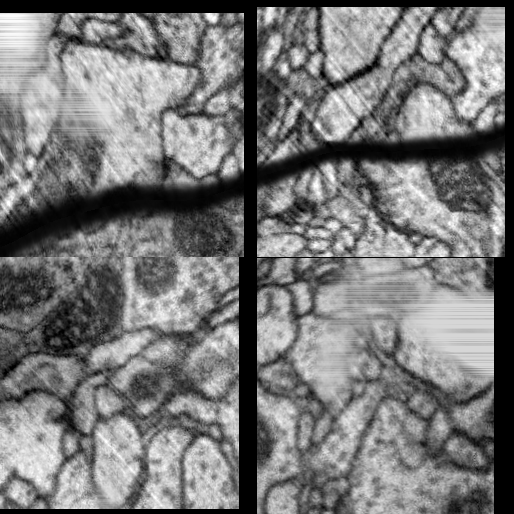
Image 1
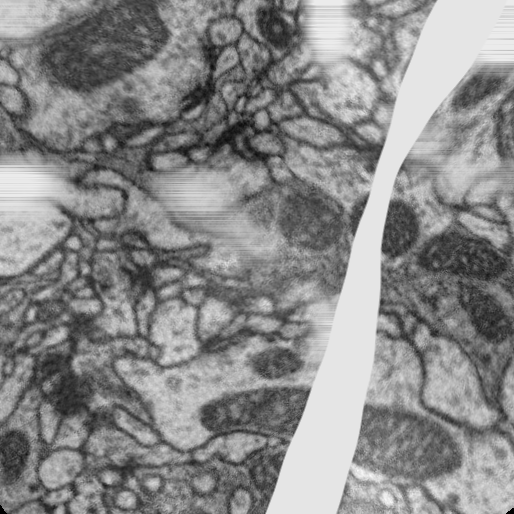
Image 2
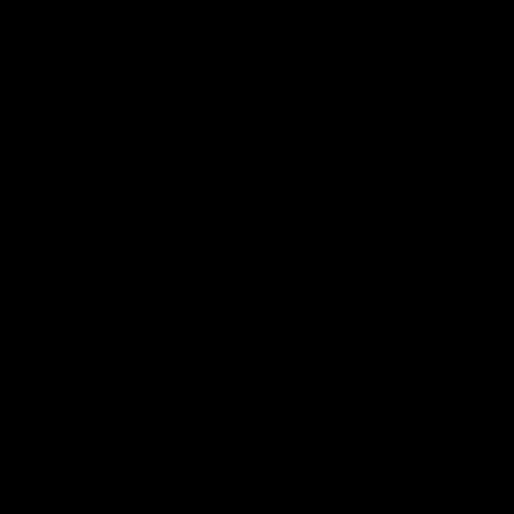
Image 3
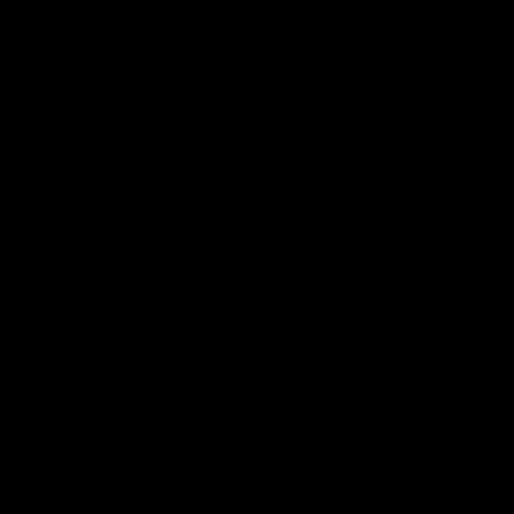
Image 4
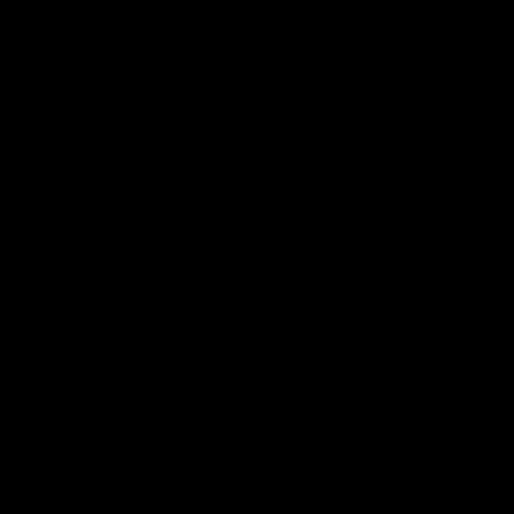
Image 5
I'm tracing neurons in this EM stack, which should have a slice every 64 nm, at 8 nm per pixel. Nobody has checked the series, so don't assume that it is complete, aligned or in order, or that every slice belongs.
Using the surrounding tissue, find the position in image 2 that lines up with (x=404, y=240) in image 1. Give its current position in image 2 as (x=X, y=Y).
(x=219, y=56)

